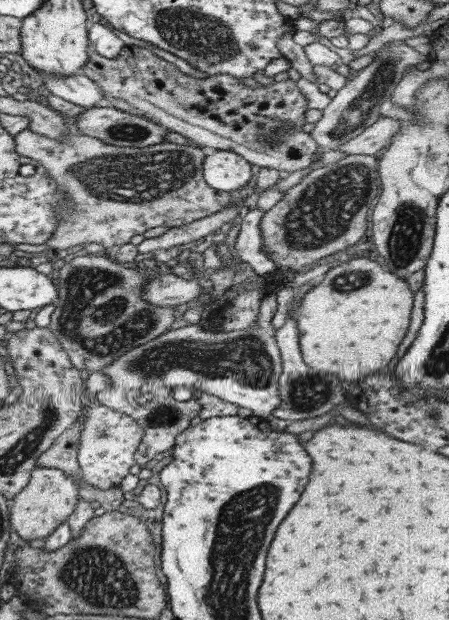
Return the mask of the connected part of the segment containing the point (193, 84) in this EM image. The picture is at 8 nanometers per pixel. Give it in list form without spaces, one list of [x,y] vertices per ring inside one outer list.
[[[91,47],[87,51],[88,60],[79,73],[94,81],[103,92],[102,99],[106,107],[122,110],[136,116],[158,123],[158,125],[180,133],[193,142],[196,147],[213,147],[215,150],[230,151],[242,157],[248,164],[258,167],[288,172],[300,171],[306,167],[319,168],[321,157],[314,157],[316,144],[305,127],[304,112],[306,101],[299,93],[294,81],[287,79],[272,83],[267,87],[251,87],[243,85],[238,79],[229,77],[226,73],[210,75],[205,79],[194,79],[172,63],[152,55],[144,47],[122,47],[114,60],[108,60],[94,54]]]

